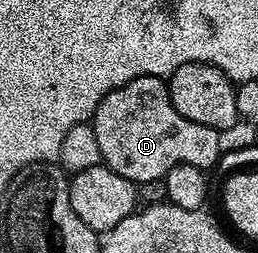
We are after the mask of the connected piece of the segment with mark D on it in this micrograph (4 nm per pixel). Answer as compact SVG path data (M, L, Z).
M140 76L112 92L108 92L108 96L104 96L104 100L100 100L100 104L96 108L92 125L96 132L96 141L100 143L102 162L109 170L124 176L129 182L135 184L161 183L168 171L176 168L176 164L192 164L196 168L209 171L210 166L219 165L224 153L222 142L218 139L221 138L219 131L204 128L204 124L195 124L193 120L180 116L180 112L176 112L170 99L169 85L156 76Z

